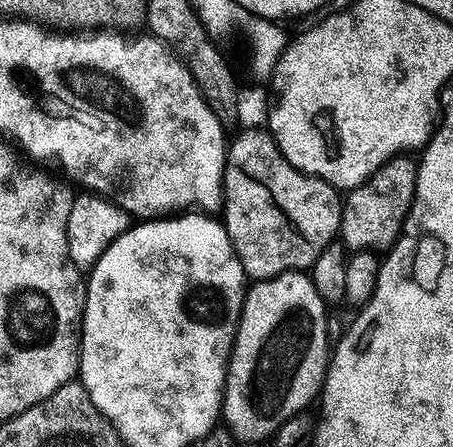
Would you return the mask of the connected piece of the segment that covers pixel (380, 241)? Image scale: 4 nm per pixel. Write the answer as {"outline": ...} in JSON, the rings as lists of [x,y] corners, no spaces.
{"outline":[[[399,156],[384,163],[368,181],[345,195],[340,238],[347,251],[389,251],[397,242],[402,232],[402,223],[414,203],[417,175],[417,161],[410,156]]]}

